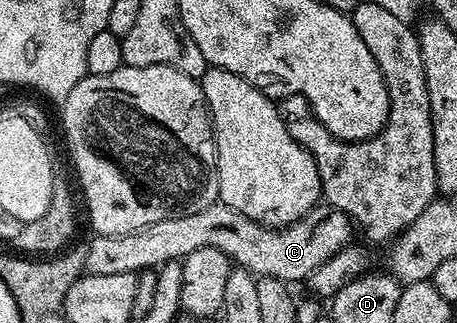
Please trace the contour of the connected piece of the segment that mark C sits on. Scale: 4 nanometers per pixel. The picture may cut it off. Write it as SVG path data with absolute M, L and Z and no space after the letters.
M219 201L208 205L208 209L200 209L200 213L188 213L187 215L168 217L164 221L152 221L152 225L144 225L132 233L124 233L123 235L95 234L94 240L87 247L84 247L85 270L92 275L141 273L147 269L157 269L164 263L181 261L188 253L196 253L196 249L211 247L223 251L241 270L248 271L255 277L278 278L284 284L294 285L297 279L309 280L310 274L316 269L320 269L320 265L324 265L324 261L328 261L345 247L351 246L353 239L350 238L353 237L354 231L356 232L356 227L350 216L329 205L314 207L308 213L304 213L304 217L300 217L287 227L265 227L248 217L244 217L244 213L236 213L236 209L232 209L232 205L224 205Z

